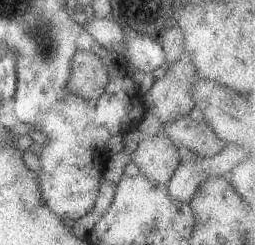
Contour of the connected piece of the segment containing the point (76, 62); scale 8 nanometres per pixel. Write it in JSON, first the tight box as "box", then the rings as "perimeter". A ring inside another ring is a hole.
{"box":[65,49,108,99],"perimeter":[[[76,49],[72,55],[65,89],[82,99],[97,99],[108,82],[106,65],[88,50]]]}

